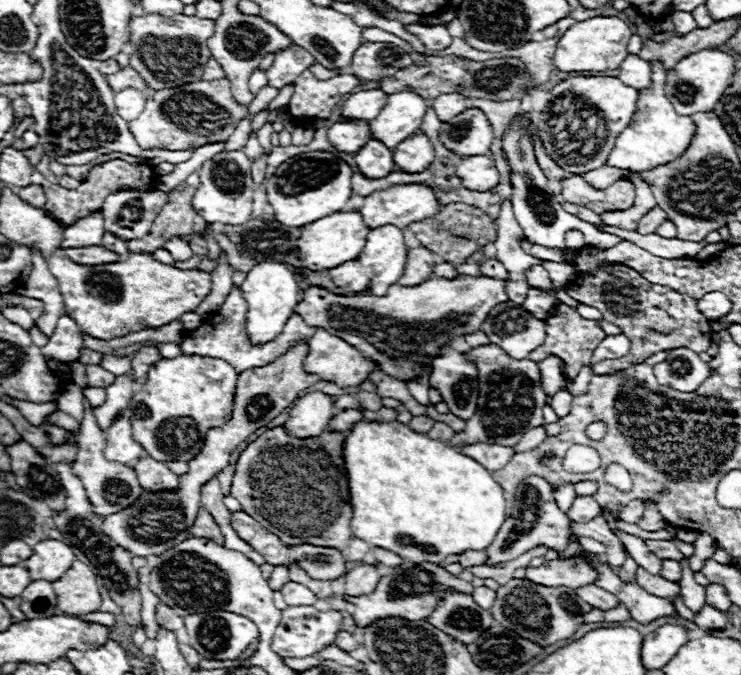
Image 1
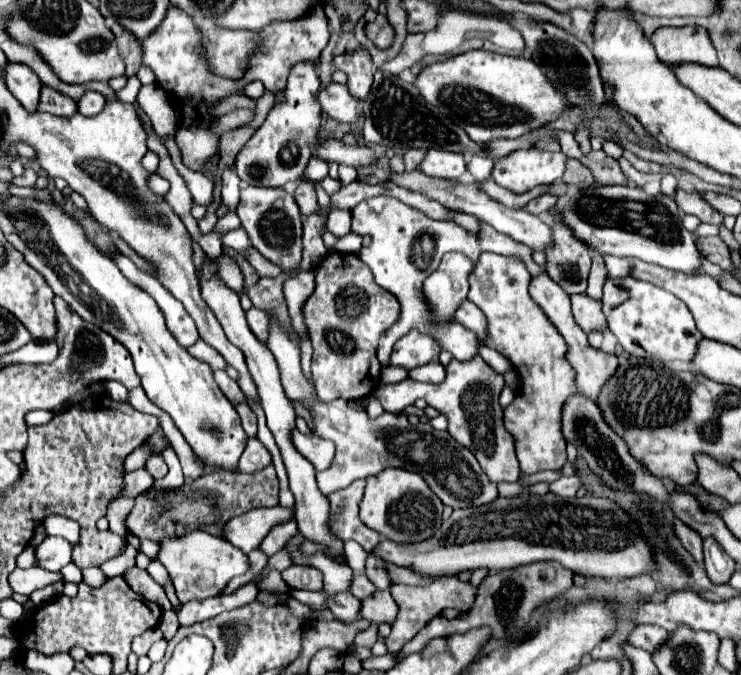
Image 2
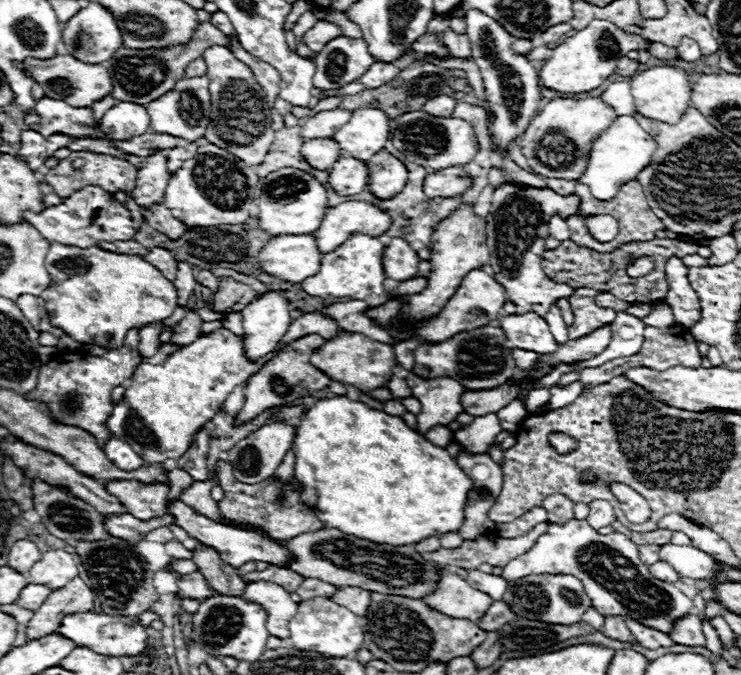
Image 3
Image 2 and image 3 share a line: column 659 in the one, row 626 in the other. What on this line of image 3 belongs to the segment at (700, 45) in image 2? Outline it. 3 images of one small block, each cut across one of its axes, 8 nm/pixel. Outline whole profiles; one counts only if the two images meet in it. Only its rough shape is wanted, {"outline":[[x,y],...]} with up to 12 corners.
{"outline":[[76,576],[34,612],[28,638],[48,636],[64,614],[92,610],[92,590]]}

